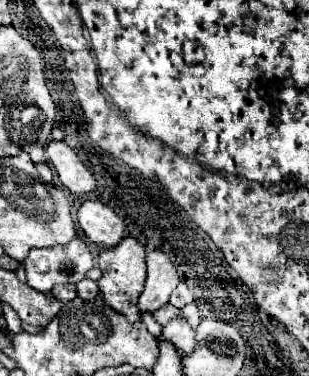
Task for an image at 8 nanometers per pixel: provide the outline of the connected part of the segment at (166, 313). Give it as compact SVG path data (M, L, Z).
M166 304L166 306L162 306L160 310L152 312L152 316L154 316L154 320L156 320L156 322L160 322L160 324L164 326L164 324L166 324L170 318L180 316L180 310L178 310L178 308L174 308L172 304Z

